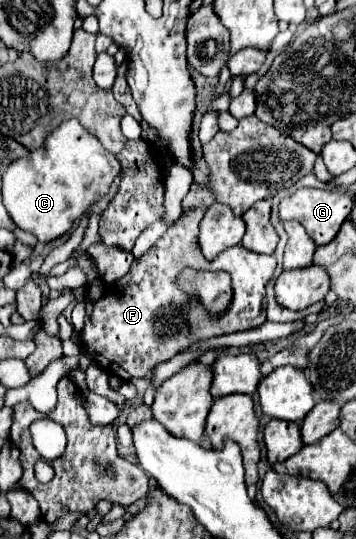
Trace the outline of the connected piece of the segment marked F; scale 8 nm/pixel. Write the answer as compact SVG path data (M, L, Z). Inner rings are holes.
M200 209L184 215L154 247L140 259L134 259L130 271L118 281L104 283L104 279L98 277L86 287L86 325L80 333L80 345L92 363L108 375L120 377L122 381L148 377L158 363L172 359L176 353L186 351L196 343L218 335L256 329L266 321L266 317L262 317L264 287L276 269L274 255L256 255L242 245L236 245L222 251L212 261L204 259L198 244L202 215ZM186 267L226 271L232 277L232 303L228 311L222 315L208 315L192 295L178 289L176 277Z

